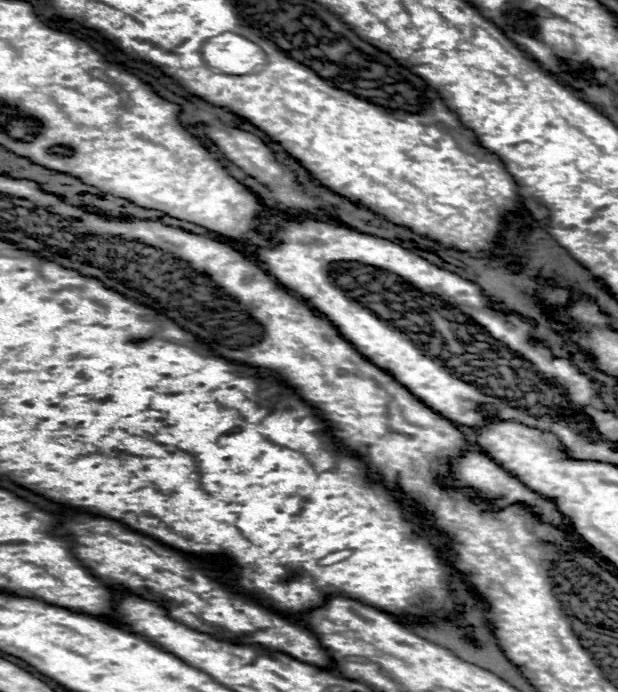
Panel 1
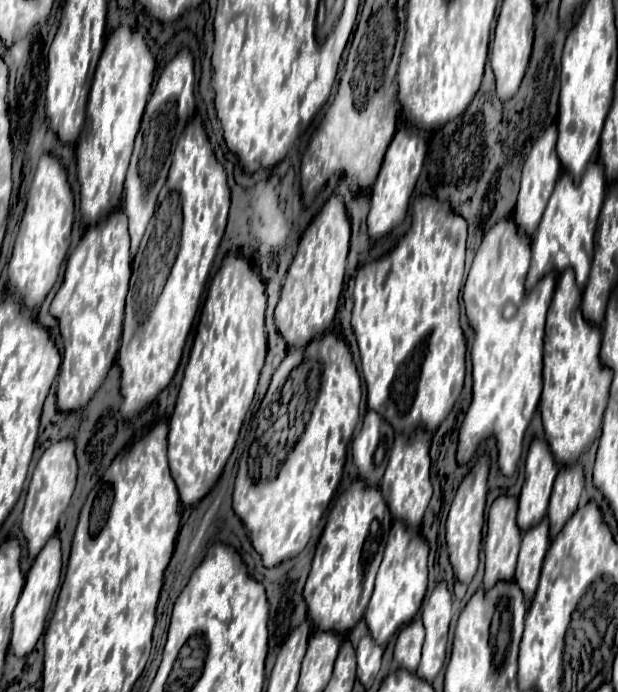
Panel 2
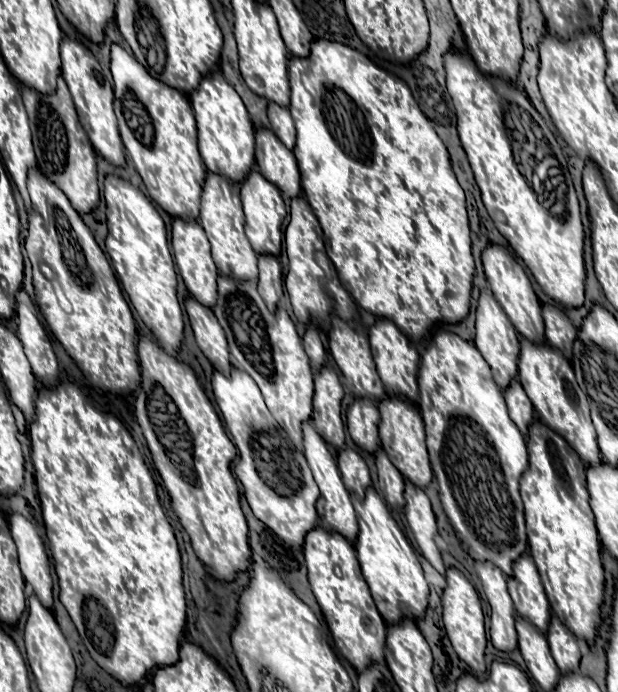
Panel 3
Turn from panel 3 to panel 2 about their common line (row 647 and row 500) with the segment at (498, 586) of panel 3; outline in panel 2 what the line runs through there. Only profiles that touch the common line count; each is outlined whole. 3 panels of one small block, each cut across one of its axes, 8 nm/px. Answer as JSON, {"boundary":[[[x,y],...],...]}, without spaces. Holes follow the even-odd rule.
{"boundary":[[[502,494],[498,496],[488,514],[488,534],[484,540],[484,554],[486,554],[486,574],[484,574],[484,588],[492,588],[498,580],[512,580],[514,578],[514,568],[516,568],[516,556],[520,550],[520,538],[522,530],[516,524],[516,508],[518,500],[514,496]]]}

